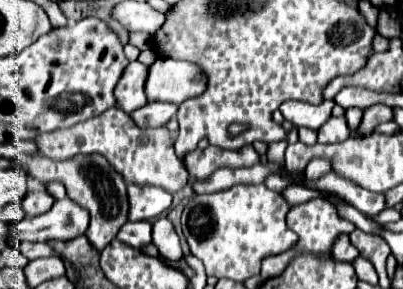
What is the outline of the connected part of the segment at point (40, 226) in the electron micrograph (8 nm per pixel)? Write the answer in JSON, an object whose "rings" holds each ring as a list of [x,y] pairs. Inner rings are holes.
{"rings":[[[70,198],[58,200],[46,214],[18,222],[20,242],[68,242],[82,236],[88,228],[88,212]]]}

